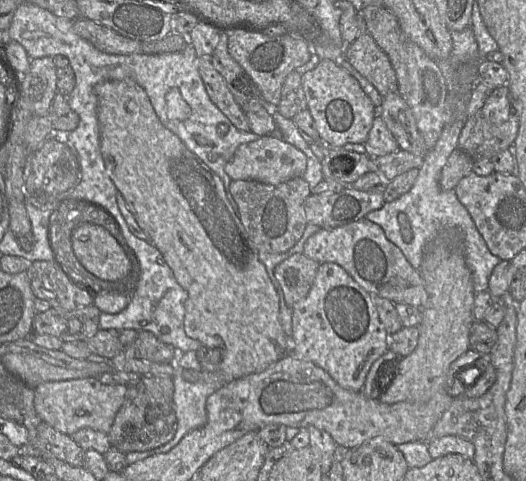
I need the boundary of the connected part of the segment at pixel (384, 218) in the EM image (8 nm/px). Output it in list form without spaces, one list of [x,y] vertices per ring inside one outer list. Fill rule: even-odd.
[[[452,120],[446,123],[435,147],[424,156],[419,168],[419,174],[412,188],[391,202],[385,202],[383,207],[366,214],[366,218],[378,224],[387,239],[396,245],[413,268],[419,270],[428,244],[439,234],[454,232],[458,235],[465,263],[471,272],[475,294],[488,291],[489,278],[495,266],[501,261],[493,255],[485,240],[477,230],[468,210],[459,201],[454,190],[444,191],[439,186],[441,170],[450,154],[458,148],[458,139],[465,124],[464,120]],[[404,213],[410,223],[413,238],[405,242],[398,222],[398,215]]]

